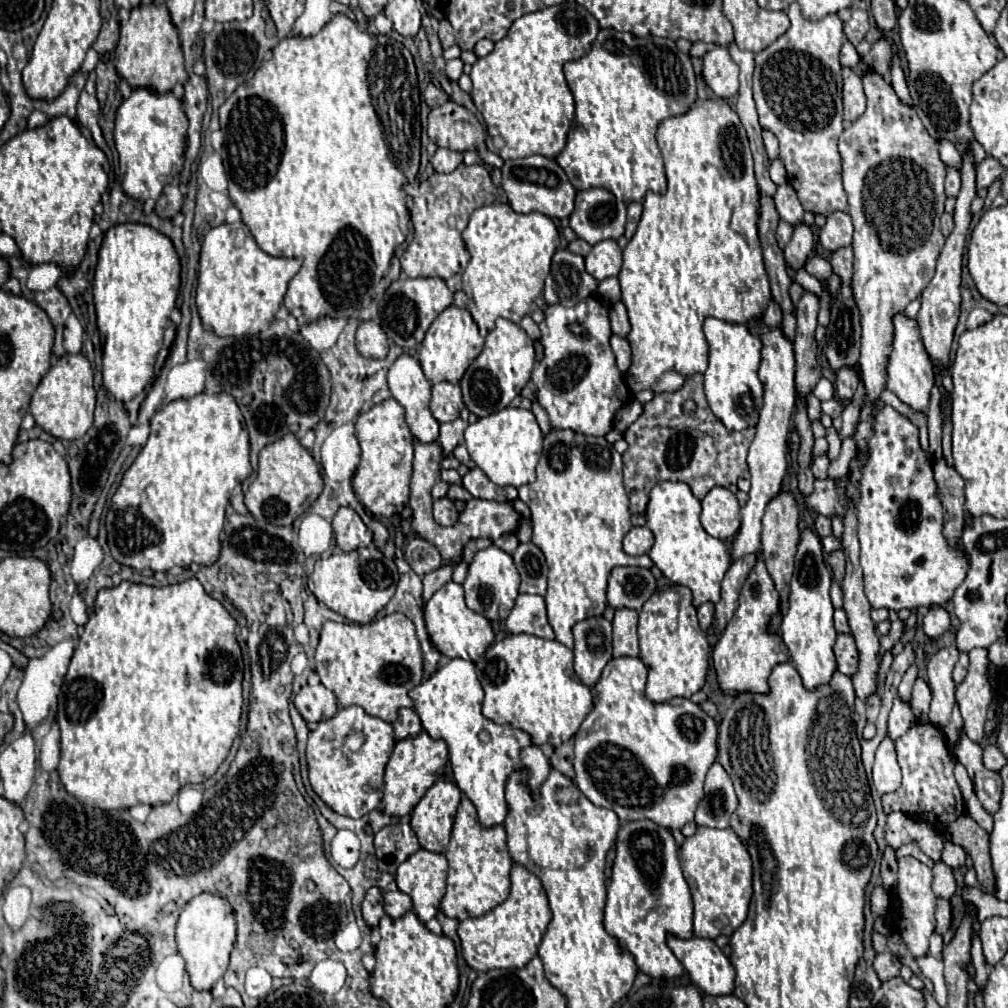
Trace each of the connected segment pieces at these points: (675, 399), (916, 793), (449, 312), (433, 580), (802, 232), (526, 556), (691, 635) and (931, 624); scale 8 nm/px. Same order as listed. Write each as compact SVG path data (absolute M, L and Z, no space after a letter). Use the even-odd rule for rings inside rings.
M694 374L686 378L686 384L672 392L672 394L656 394L646 406L644 412L638 416L634 424L624 434L624 440L628 442L628 450L622 454L624 460L624 486L630 496L630 512L632 514L644 514L646 504L650 500L650 488L660 482L686 482L692 490L692 494L702 500L710 488L714 486L726 486L730 488L740 478L750 478L750 468L746 464L746 452L750 448L750 440L754 440L754 428L746 428L742 432L728 432L724 424L710 412L710 406L706 404L704 394L704 378L702 374ZM692 400L696 404L696 410L692 414L684 412L684 404Z
M914 722L908 732L896 740L896 754L904 778L896 792L882 796L884 812L890 814L902 810L918 820L926 820L926 824L930 824L936 832L944 834L946 828L964 814L966 804L954 780L956 760L946 746L942 730L930 722Z
M452 304L428 328L426 338L420 344L418 360L420 360L420 366L422 366L424 374L426 374L426 378L432 384L444 382L444 380L452 382L452 384L458 384L460 378L464 376L466 368L470 366L470 362L482 352L484 342L485 340L480 335L478 326L474 324L470 312Z
M446 564L444 568L434 570L434 572L430 572L430 574L424 576L424 594L422 594L424 604L432 598L432 594L434 594L442 584L446 584L446 582L452 580L452 568L454 568L452 564Z
M806 222L796 224L796 226L794 226L794 234L792 234L792 238L790 238L790 244L786 244L786 248L784 248L786 262L790 264L792 270L804 266L806 258L808 258L810 252L812 252L812 246L814 246L812 228L810 228Z
M532 542L520 544L518 550L512 554L512 558L514 558L514 564L516 564L520 578L522 578L520 592L544 596L548 566L546 566L546 560L544 560L544 554L540 552L540 548L534 546Z
M670 584L668 588L656 590L652 594L652 598L640 610L638 636L640 636L640 660L648 668L648 682L646 682L646 696L648 696L648 700L652 700L652 702L666 702L666 700L676 698L676 696L690 698L694 692L698 692L704 686L706 672L708 672L710 644L706 640L706 634L698 626L696 608L692 606L692 592L686 586Z
M942 606L930 608L930 610L926 612L926 616L924 616L922 628L924 628L926 636L930 636L930 638L942 636L942 634L950 628L950 616L948 616L948 612L946 612Z

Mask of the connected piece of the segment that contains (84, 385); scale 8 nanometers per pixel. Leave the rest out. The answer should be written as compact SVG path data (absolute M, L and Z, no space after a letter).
M82 354L62 356L48 374L40 380L32 394L30 412L36 424L60 440L78 440L94 426L94 404L96 390L92 384L92 366Z

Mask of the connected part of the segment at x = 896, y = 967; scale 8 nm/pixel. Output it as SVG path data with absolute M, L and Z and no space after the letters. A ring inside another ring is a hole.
M882 952L874 960L874 970L876 970L876 974L878 974L878 978L882 982L898 976L900 974L900 966L902 966L902 962L894 954L890 954L890 952Z

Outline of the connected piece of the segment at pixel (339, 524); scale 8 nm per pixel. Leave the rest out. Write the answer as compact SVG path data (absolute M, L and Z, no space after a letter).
M350 506L340 508L332 520L336 544L342 552L352 552L372 544L372 532Z

